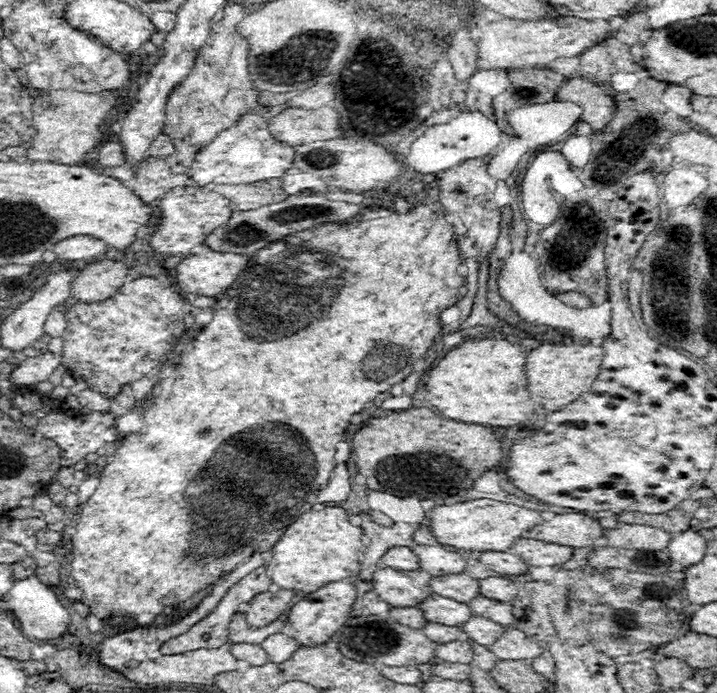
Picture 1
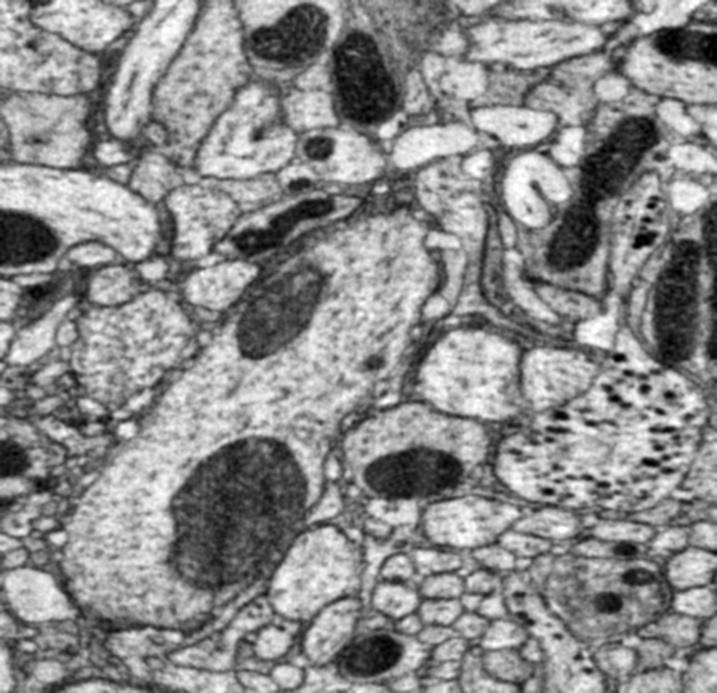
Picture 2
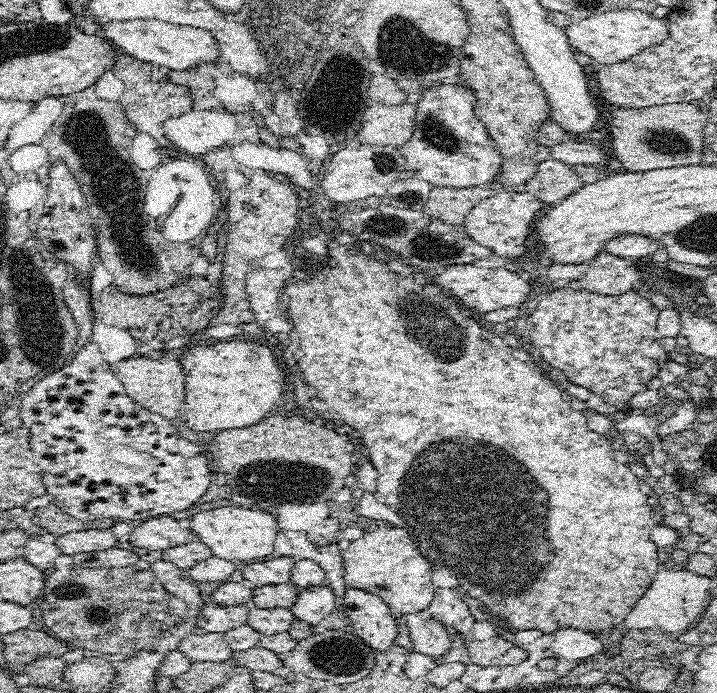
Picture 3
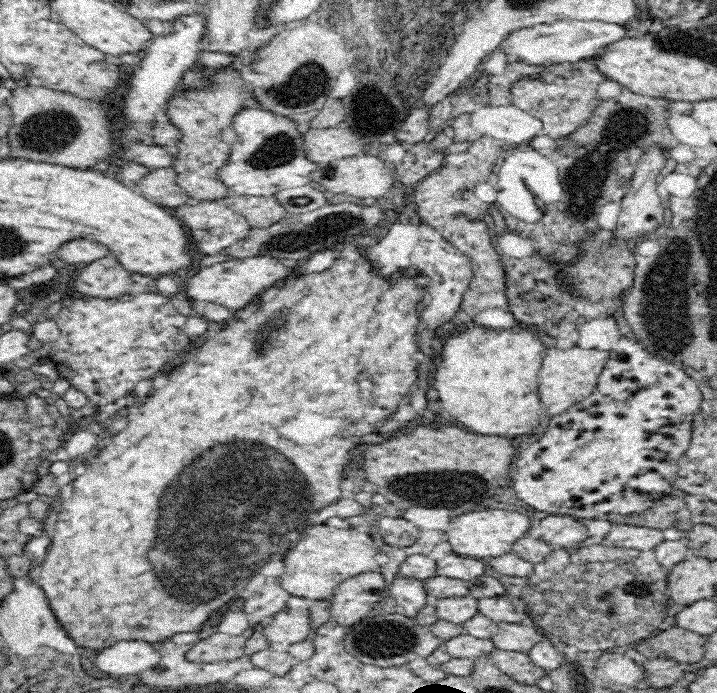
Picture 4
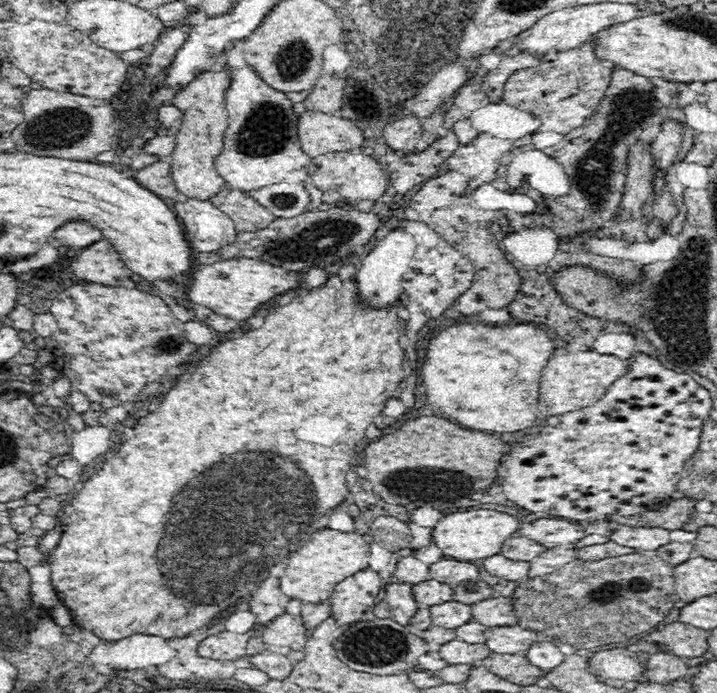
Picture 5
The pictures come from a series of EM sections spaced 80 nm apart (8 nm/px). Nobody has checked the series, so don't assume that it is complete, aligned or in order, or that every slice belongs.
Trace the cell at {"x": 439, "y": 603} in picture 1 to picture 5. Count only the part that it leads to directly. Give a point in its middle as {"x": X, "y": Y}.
{"x": 454, "y": 614}

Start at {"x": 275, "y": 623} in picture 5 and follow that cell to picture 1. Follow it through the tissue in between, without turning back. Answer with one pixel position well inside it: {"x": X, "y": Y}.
{"x": 266, "y": 607}

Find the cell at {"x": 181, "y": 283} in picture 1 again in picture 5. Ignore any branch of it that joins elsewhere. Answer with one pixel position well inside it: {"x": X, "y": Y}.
{"x": 231, "y": 290}

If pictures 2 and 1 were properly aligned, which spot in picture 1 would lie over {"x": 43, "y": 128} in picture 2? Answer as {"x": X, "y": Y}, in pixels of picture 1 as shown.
{"x": 66, "y": 126}

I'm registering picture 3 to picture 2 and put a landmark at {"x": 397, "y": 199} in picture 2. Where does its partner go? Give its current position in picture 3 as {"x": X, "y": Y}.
{"x": 313, "y": 217}

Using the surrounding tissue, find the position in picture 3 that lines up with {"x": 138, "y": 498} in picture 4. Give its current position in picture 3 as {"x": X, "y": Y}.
{"x": 574, "y": 499}

